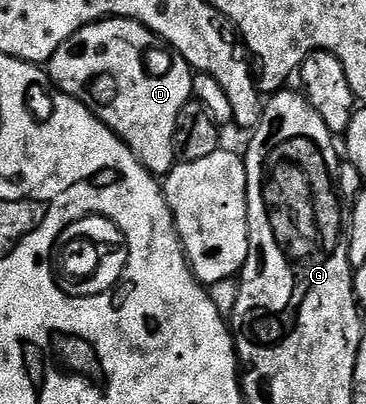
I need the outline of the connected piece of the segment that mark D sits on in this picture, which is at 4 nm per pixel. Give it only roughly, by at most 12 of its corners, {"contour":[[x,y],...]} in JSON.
{"contour":[[137,20],[81,28],[47,62],[148,172],[177,160],[194,71]]}

